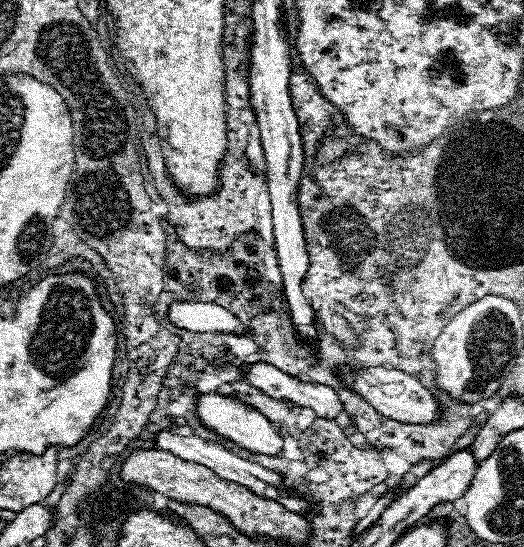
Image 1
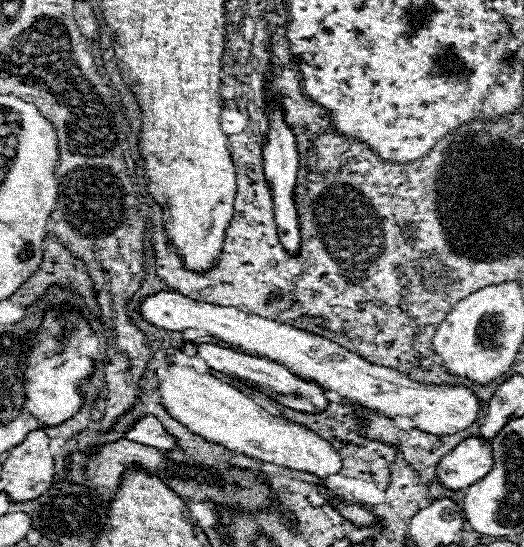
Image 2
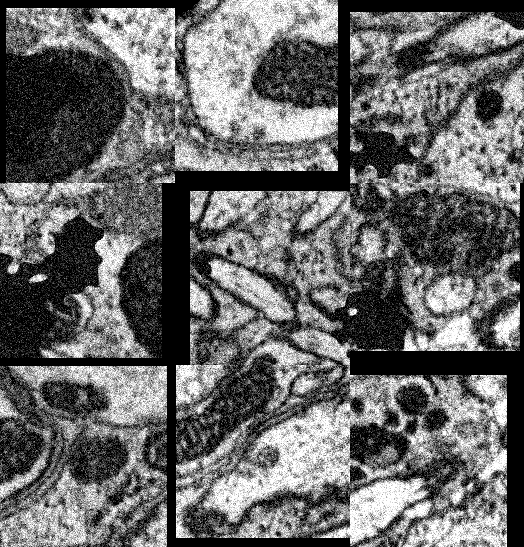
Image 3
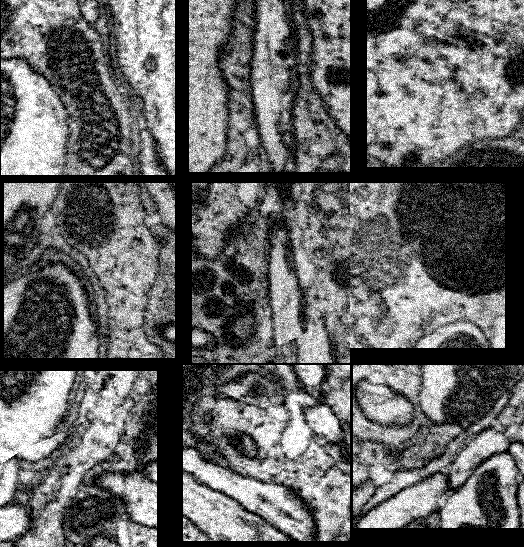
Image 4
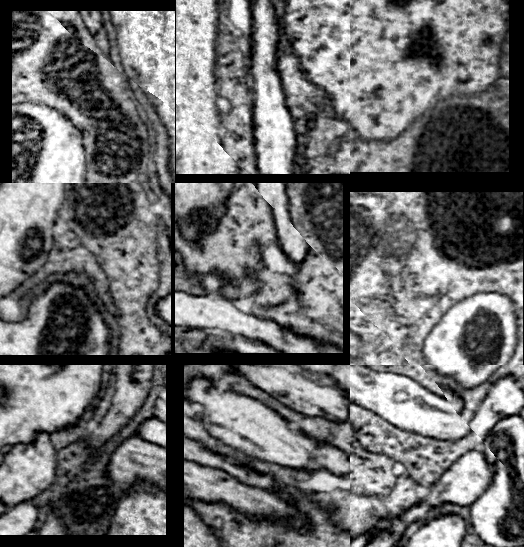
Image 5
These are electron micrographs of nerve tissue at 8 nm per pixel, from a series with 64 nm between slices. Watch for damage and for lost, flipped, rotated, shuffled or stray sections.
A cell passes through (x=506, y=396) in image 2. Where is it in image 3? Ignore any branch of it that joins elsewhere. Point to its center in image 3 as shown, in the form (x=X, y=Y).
(x=311, y=340)

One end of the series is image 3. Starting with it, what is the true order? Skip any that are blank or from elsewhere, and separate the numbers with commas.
3, 4, 1, 5, 2

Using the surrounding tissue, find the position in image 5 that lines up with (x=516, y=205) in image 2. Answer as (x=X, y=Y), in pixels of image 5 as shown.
(x=507, y=207)

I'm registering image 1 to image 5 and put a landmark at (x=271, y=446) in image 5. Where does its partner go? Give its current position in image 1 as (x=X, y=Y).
(x=255, y=439)

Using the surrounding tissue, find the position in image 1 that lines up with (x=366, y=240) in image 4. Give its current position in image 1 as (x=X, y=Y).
(x=407, y=217)

